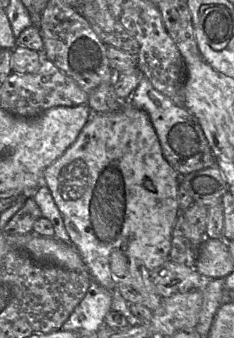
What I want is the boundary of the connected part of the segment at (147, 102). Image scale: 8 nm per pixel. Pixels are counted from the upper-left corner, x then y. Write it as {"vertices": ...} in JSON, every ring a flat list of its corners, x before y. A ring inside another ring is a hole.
{"vertices":[[146,77,140,81,128,103,147,112,158,136,165,160,181,177,216,164,198,120,185,107,178,107,171,99,156,90]]}

